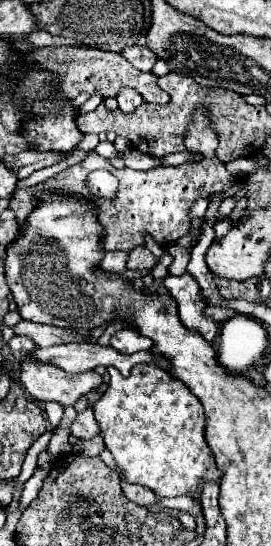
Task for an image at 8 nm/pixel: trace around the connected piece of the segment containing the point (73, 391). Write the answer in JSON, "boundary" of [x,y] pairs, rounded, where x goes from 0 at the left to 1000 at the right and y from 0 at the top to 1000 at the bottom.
{"boundary":[[[92,654],[77,661],[70,698],[129,734],[218,734],[240,745],[373,705],[373,687],[358,679],[328,679],[262,690],[232,676],[203,676],[203,668]]]}

